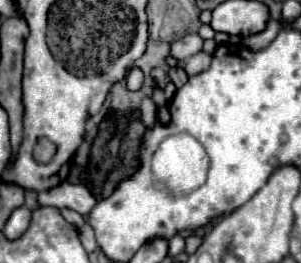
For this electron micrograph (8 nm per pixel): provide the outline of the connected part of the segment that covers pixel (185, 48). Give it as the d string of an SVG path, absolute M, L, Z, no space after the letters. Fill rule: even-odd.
M187 34L185 38L173 42L171 56L179 58L179 60L187 60L189 56L197 54L201 48L203 48L203 38L199 34Z

